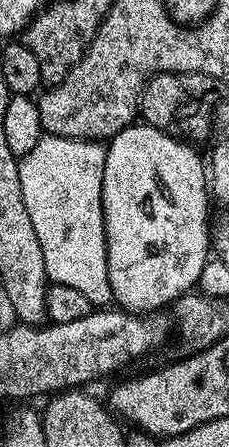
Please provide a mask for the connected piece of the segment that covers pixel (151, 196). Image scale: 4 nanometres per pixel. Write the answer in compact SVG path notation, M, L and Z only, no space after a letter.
M132 122L110 137L106 145L107 157L101 182L103 229L107 239L109 286L114 303L120 309L145 314L159 309L157 307L166 300L178 300L198 285L213 240L209 228L207 232L209 172L204 157L202 160L195 148L194 143L142 122Z

